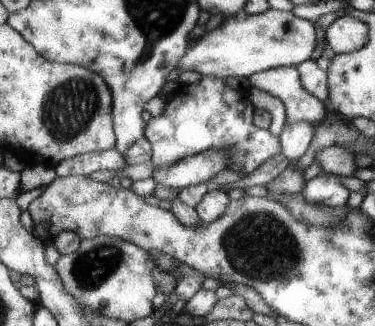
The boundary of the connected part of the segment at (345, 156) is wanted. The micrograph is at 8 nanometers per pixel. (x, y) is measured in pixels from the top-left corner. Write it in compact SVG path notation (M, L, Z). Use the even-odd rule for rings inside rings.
M331 145L318 150L316 161L322 172L339 176L356 176L356 156L346 147Z

